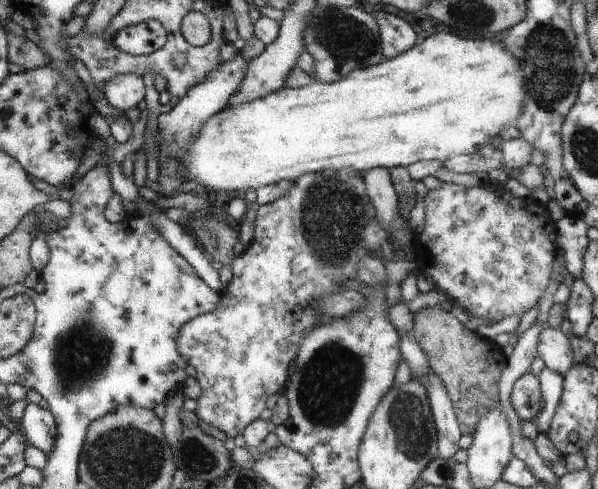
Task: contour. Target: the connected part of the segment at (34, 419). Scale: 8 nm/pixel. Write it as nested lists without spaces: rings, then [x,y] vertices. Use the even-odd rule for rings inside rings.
[[[30,403],[20,427],[29,443],[41,449],[47,456],[54,453],[58,445],[59,428],[52,411]]]

